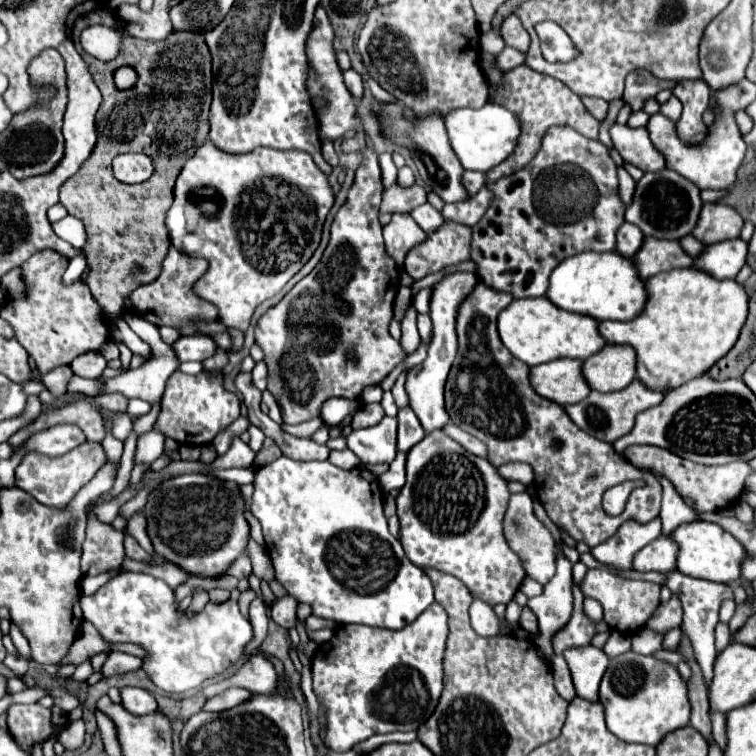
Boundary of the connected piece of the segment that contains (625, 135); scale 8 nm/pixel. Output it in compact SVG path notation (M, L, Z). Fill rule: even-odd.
M614 122L610 126L610 136L614 148L624 158L624 162L640 168L642 172L658 172L666 168L664 156L650 142L646 128L632 130L628 126L618 126Z

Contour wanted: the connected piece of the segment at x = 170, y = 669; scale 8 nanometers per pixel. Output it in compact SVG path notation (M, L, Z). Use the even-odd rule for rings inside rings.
M122 572L106 582L96 594L81 596L83 617L96 626L104 642L120 644L134 642L148 650L142 668L152 682L166 692L186 692L200 686L206 678L224 672L242 656L244 646L252 638L252 626L240 614L238 604L206 604L206 608L186 618L176 612L174 592L164 582L150 574Z

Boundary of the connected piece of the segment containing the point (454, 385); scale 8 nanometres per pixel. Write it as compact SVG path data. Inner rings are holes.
M478 280L474 292L462 306L458 306L458 354L452 364L452 370L446 380L446 412L450 414L450 420L462 428L464 432L476 436L488 446L488 460L492 466L502 466L506 462L526 462L534 470L534 488L540 504L544 506L546 514L550 520L570 534L576 542L586 542L590 548L606 542L624 520L638 520L638 522L648 522L660 512L660 502L662 502L662 486L656 476L652 476L646 470L640 470L636 466L630 466L626 458L616 454L612 444L602 442L586 432L582 432L566 414L562 406L558 406L552 400L546 400L534 392L534 388L528 382L528 366L520 362L518 358L510 356L508 350L502 346L502 340L496 330L496 316L510 306L514 300L512 294L494 290L486 286L484 282ZM628 480L644 480L646 486L634 488L630 492L630 498L626 502L626 508L618 516L610 516L602 508L602 496L608 488L628 482Z

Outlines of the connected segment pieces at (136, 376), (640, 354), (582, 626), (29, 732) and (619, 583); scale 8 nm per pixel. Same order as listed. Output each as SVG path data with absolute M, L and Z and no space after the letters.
M126 312L122 318L126 320L126 324L128 324L146 344L150 344L152 356L150 356L150 360L146 360L146 362L144 362L140 368L136 368L136 370L128 370L128 372L124 372L124 374L120 374L120 376L114 376L114 378L102 378L102 376L100 376L100 378L98 378L98 382L100 382L98 396L118 392L118 394L124 394L126 398L142 398L142 400L146 400L146 402L156 402L156 400L160 400L162 394L164 394L166 378L168 378L174 370L178 370L180 360L178 360L174 348L162 340L160 328L156 328L152 322L146 322L144 318L140 318L140 316L132 314L132 312Z
M680 268L662 272L658 276L652 276L646 280L646 306L644 310L628 320L628 322L600 322L598 330L606 344L614 346L632 346L636 352L636 378L650 386L650 390L658 390L660 394L674 390L696 376L706 374L718 358L722 358L730 348L736 344L738 334L746 322L748 316L748 294L740 284L734 280L714 280L712 276L696 270L696 268Z
M574 584L572 590L574 590L574 614L572 614L570 622L552 640L552 646L554 646L556 654L562 654L568 648L586 646L586 644L590 644L594 634L608 630L608 626L604 622L596 626L588 620L588 616L582 612L582 600L584 600L582 590L576 584Z
M12 704L8 708L8 732L16 744L32 754L32 748L48 740L52 732L64 730L64 724L52 722L52 712L42 704Z
M588 570L584 578L584 596L594 598L604 608L604 622L618 630L632 634L644 626L644 622L652 616L652 612L660 606L660 584L644 582L644 580L624 580L620 576L610 574L608 570Z

